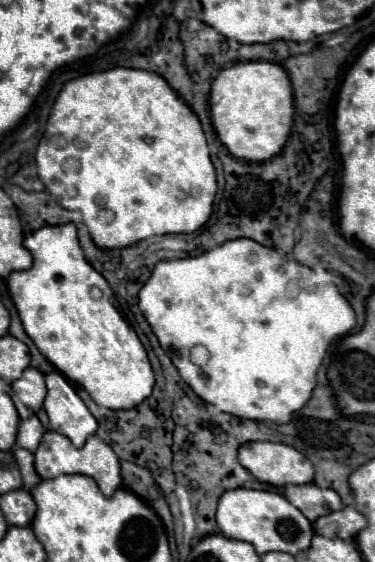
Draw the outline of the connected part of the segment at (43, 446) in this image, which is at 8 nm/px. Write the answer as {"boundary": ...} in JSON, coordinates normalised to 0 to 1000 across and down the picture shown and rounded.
{"boundary":[[[125,765],[115,772],[115,783],[104,790],[104,797],[93,801],[93,836],[115,854],[131,851],[152,851],[163,843],[227,843],[243,847],[259,861],[264,872],[291,886],[301,883],[301,875],[323,865],[323,840],[317,840],[317,815],[307,811],[307,804],[264,779],[264,776],[243,776],[227,794],[211,801],[189,790],[184,779],[173,779],[157,769]]]}

